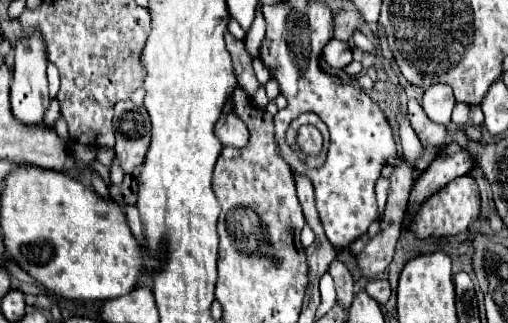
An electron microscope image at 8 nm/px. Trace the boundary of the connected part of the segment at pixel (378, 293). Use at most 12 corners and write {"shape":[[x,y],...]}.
{"shape":[[387,279],[367,281],[365,291],[385,305],[391,287]]}

